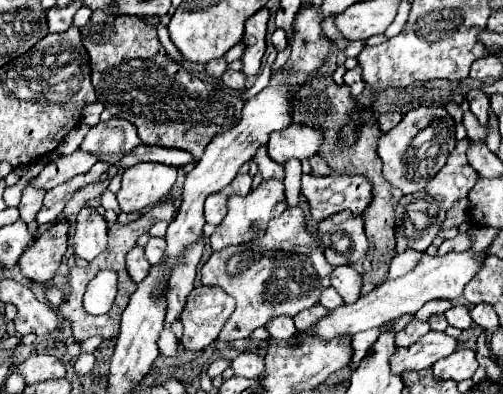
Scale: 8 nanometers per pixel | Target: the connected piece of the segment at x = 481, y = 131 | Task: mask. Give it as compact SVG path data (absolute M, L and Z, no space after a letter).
M471 110L463 112L463 126L467 130L467 136L471 140L483 140L487 136L487 128L485 126L479 126L477 118L471 114Z

